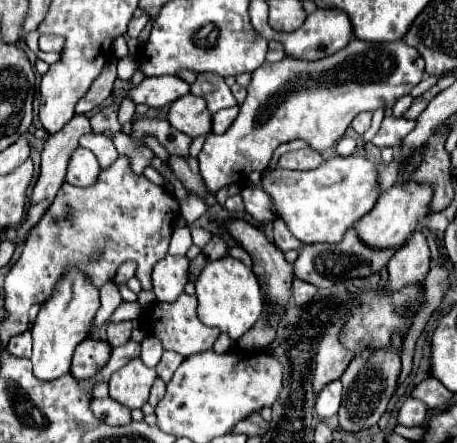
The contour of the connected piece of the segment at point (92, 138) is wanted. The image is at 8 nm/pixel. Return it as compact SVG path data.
M86 133L86 135L82 135L80 145L86 147L86 149L90 149L90 151L98 157L98 161L100 161L100 165L102 165L104 169L110 167L110 163L114 163L116 157L118 157L118 151L116 151L112 139L106 137L106 135Z

